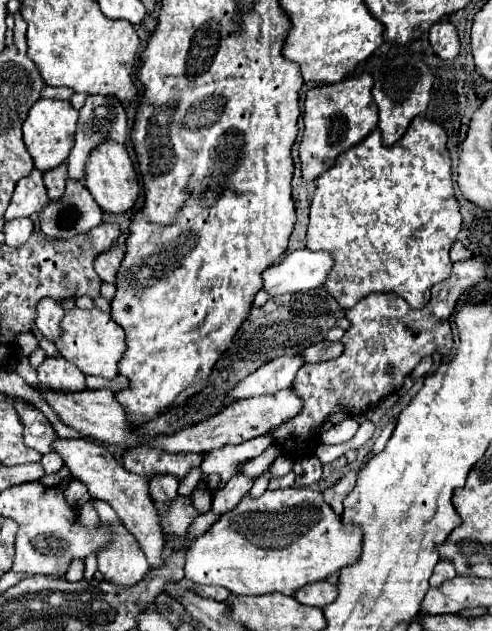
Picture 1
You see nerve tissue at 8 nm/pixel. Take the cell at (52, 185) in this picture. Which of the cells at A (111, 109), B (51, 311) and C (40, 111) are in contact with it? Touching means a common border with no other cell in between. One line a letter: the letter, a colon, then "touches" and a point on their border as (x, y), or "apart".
A: touches (67, 170)
B: apart
C: touches (54, 167)

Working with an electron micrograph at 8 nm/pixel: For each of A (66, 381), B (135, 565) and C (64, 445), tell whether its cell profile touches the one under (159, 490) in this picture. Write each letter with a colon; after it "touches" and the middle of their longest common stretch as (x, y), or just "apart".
A: apart
B: apart
C: touches (151, 497)

